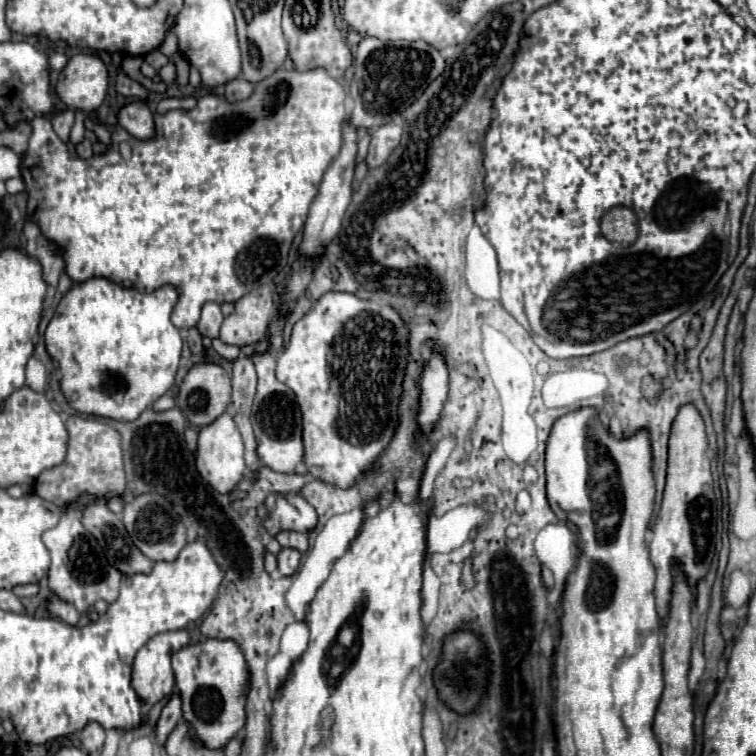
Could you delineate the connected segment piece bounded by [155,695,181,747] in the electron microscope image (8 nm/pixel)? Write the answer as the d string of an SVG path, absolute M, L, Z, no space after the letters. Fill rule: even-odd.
M173 695L169 699L169 703L163 707L157 729L155 729L155 737L157 737L157 745L163 747L163 743L167 741L169 733L181 723L181 701L179 695Z

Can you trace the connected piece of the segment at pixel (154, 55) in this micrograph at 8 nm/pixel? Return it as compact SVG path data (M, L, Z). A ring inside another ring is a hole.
M151 51L151 53L147 53L143 59L145 59L151 67L155 67L157 71L159 71L163 65L167 65L167 57L165 57L161 51Z

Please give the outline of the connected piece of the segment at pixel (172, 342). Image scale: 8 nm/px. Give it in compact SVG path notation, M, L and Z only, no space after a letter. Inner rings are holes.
M103 277L75 283L63 295L51 323L47 325L45 345L47 353L59 361L63 375L61 391L75 411L117 421L135 421L149 405L153 405L175 385L177 365L183 349L179 329L171 321L177 299L179 295L173 285L163 285L151 295L139 295L135 287L123 287Z

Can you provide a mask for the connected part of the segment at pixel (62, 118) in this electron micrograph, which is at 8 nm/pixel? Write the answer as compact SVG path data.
M71 109L53 113L53 117L51 117L51 125L53 125L55 133L57 133L63 141L69 141L69 131L71 131L73 123L75 123L75 113L73 113Z

